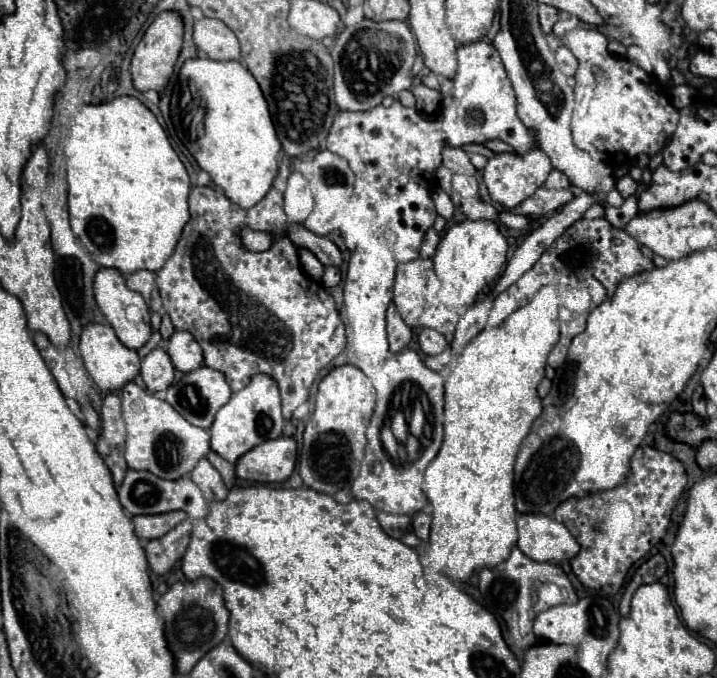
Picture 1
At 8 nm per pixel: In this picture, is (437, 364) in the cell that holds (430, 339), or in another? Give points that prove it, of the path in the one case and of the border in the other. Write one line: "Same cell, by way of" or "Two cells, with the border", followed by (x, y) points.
Two cells, with the border (424, 356), (435, 356), (441, 354), (447, 347), (449, 347)

